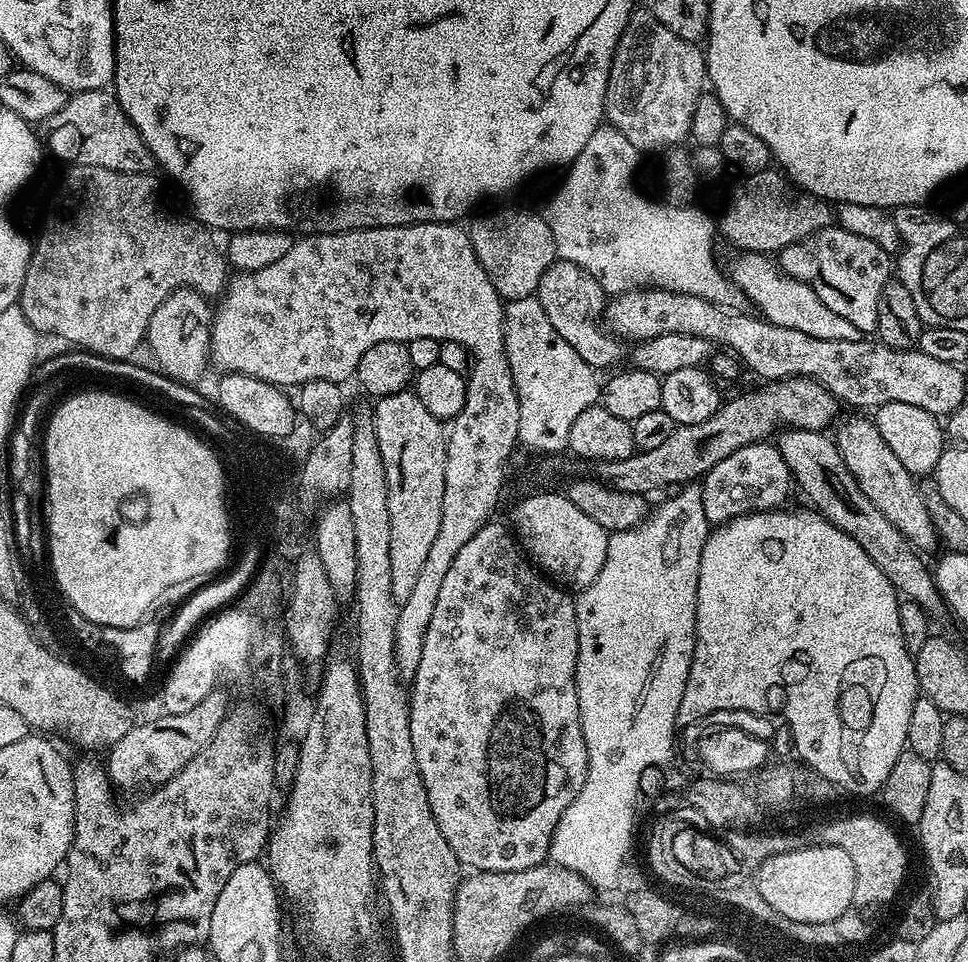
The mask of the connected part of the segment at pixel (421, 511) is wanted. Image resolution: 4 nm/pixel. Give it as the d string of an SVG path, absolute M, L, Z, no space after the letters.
M415 391L382 396L375 404L372 421L378 434L378 450L382 450L390 510L390 590L396 601L402 602L410 598L414 581L426 563L426 554L430 554L430 546L434 546L434 538L438 538L438 525L442 522L442 486L446 482L446 428L441 420L430 414L430 410L426 410Z

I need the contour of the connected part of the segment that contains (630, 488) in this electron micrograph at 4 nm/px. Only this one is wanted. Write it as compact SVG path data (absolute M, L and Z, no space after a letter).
M811 376L773 380L760 387L764 388L757 392L744 392L733 400L725 399L720 409L706 418L706 422L675 425L672 433L659 446L654 446L654 450L637 450L630 458L622 458L618 462L597 463L595 479L639 496L668 488L671 484L683 486L699 481L715 464L722 462L722 458L734 454L734 450L767 441L777 430L797 428L824 432L828 427L831 429L841 415L840 401Z

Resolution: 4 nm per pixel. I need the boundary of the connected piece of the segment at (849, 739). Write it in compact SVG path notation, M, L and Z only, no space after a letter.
M815 510L808 512L745 512L726 524L713 527L702 546L700 565L698 566L698 590L696 591L696 645L694 658L690 662L690 674L686 690L682 690L682 702L678 706L677 725L699 725L707 721L718 711L752 711L761 714L781 712L792 736L796 739L796 752L803 763L824 779L828 779L837 789L845 788L848 792L857 792L868 796L871 792L879 793L883 789L894 762L907 749L908 731L910 730L910 710L918 695L916 682L916 661L908 651L906 638L902 638L900 621L901 597L896 588L870 562L870 554L850 538L838 526L834 526L826 517Z

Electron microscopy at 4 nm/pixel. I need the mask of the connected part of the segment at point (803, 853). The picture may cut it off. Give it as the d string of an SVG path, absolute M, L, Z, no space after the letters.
M823 844L822 846L810 846L802 850L790 850L786 854L774 854L774 858L766 858L755 869L756 892L772 900L774 910L778 910L785 918L794 922L820 923L833 922L842 917L853 907L856 900L856 871L854 862L846 850L842 850L838 844Z

